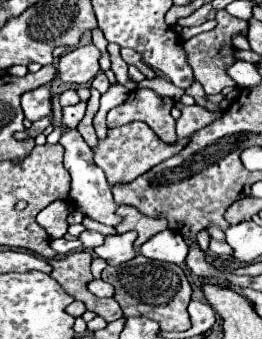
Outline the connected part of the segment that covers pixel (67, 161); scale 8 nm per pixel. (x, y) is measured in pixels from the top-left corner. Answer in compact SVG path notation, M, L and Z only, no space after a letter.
M52 94L50 104L52 104L52 126L62 130L60 144L64 146L64 168L70 174L70 200L72 200L72 204L84 216L88 216L88 218L92 218L96 222L108 224L108 226L116 226L120 222L120 218L114 214L116 212L116 202L112 198L110 186L108 186L108 182L104 178L104 172L92 162L90 146L84 142L84 138L82 138L77 129L69 129L64 126L64 122L62 122L62 106L58 102L58 94Z

